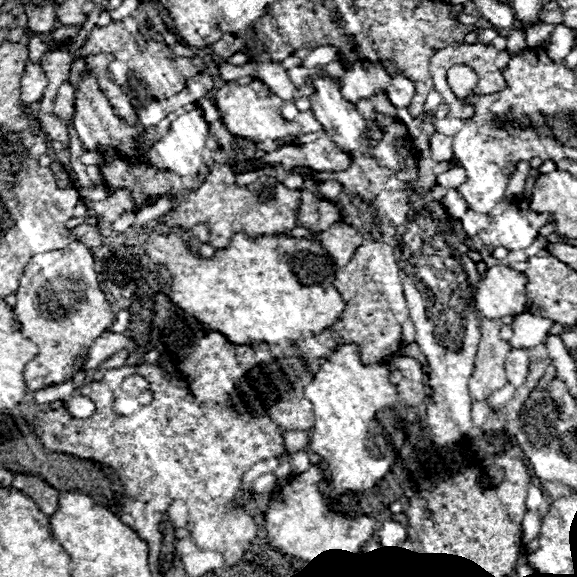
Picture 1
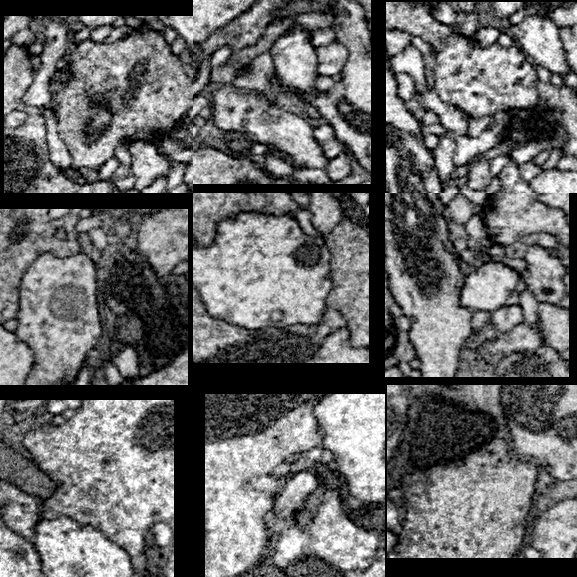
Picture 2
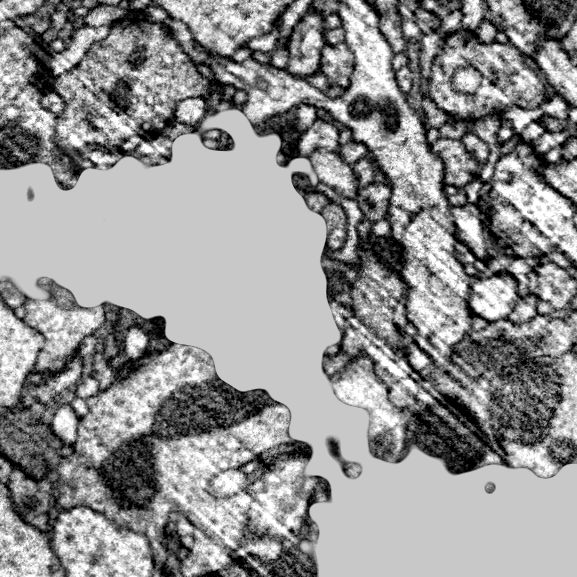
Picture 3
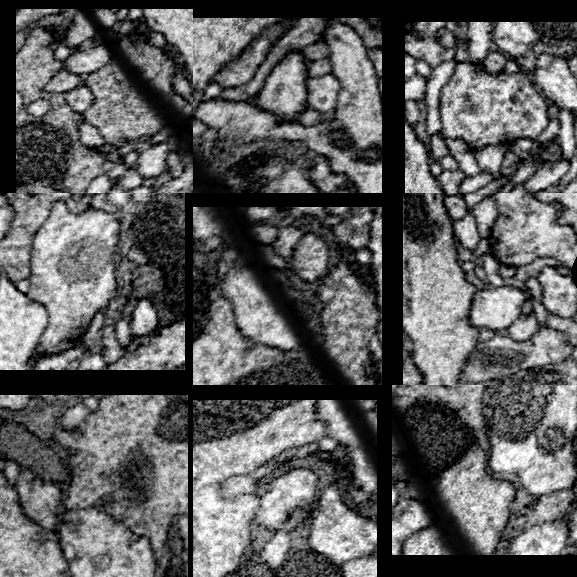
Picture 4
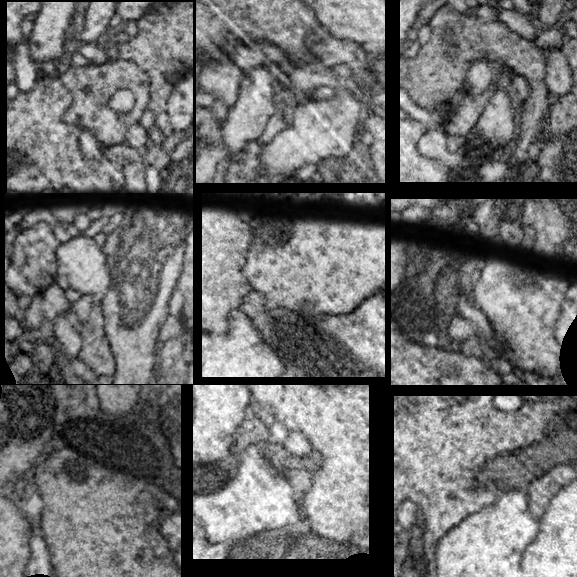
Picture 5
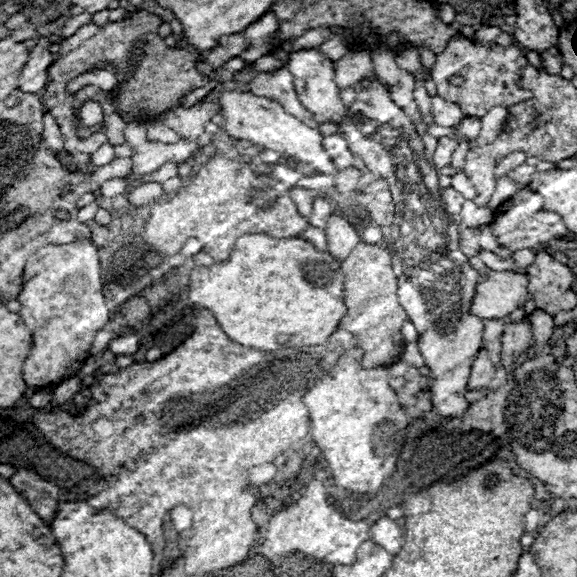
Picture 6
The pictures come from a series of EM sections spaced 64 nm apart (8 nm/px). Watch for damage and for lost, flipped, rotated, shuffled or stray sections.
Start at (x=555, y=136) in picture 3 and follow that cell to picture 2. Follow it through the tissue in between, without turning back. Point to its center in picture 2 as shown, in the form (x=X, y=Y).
(x=523, y=155)

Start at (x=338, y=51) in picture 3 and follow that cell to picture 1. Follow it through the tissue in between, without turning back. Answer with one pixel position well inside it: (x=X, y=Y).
(x=360, y=83)

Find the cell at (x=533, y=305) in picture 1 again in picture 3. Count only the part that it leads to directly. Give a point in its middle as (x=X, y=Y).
(x=556, y=285)

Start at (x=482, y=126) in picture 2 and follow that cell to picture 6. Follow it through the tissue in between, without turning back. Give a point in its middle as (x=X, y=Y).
(x=469, y=127)

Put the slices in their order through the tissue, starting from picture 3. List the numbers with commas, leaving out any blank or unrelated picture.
3, 4, 2, 6, 5, 1

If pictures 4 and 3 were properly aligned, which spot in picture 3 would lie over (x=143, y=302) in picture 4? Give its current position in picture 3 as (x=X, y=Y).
(x=132, y=331)

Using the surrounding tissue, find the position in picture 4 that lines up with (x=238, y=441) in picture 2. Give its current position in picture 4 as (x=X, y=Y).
(x=228, y=441)

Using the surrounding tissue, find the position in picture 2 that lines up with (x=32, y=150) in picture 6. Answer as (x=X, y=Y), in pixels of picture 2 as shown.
(x=35, y=165)

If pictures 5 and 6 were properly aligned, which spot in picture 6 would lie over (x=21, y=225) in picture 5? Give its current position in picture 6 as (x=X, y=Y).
(x=562, y=256)

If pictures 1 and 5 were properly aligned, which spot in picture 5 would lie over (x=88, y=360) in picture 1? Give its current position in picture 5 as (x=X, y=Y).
(x=496, y=344)

